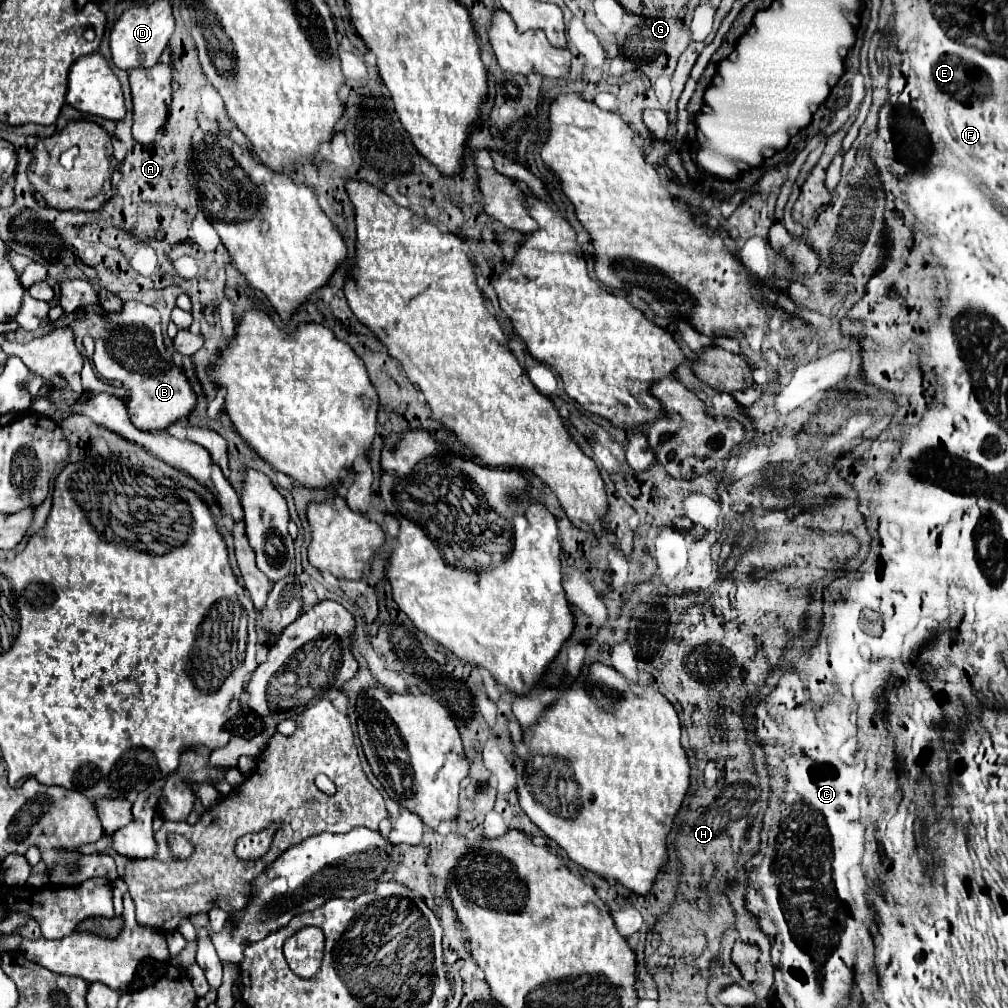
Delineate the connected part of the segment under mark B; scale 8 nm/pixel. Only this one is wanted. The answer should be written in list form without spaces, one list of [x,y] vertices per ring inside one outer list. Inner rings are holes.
[[[129,300],[123,302],[123,308],[117,312],[107,312],[103,306],[83,306],[83,310],[83,318],[77,318],[71,328],[77,342],[85,334],[95,340],[95,354],[85,362],[85,372],[81,372],[81,382],[87,392],[115,394],[125,402],[131,422],[139,430],[147,432],[165,430],[169,424],[185,418],[193,410],[197,398],[189,380],[173,364],[171,354],[163,344],[159,312],[155,308]],[[111,380],[119,380],[121,388],[111,386]]]

